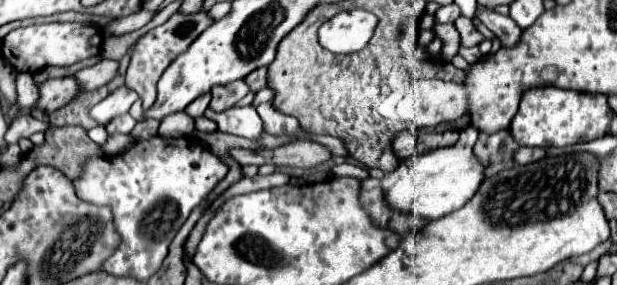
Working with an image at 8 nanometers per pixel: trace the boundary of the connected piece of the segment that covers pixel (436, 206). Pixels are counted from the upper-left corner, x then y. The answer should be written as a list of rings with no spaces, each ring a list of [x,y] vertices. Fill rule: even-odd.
[[[472,124],[467,127],[460,133],[454,147],[434,149],[418,157],[408,157],[396,171],[382,177],[382,193],[392,211],[418,215],[422,219],[440,219],[446,213],[462,207],[472,197],[472,193],[476,193],[480,179],[484,179],[484,167],[476,161],[473,153],[479,132]]]

